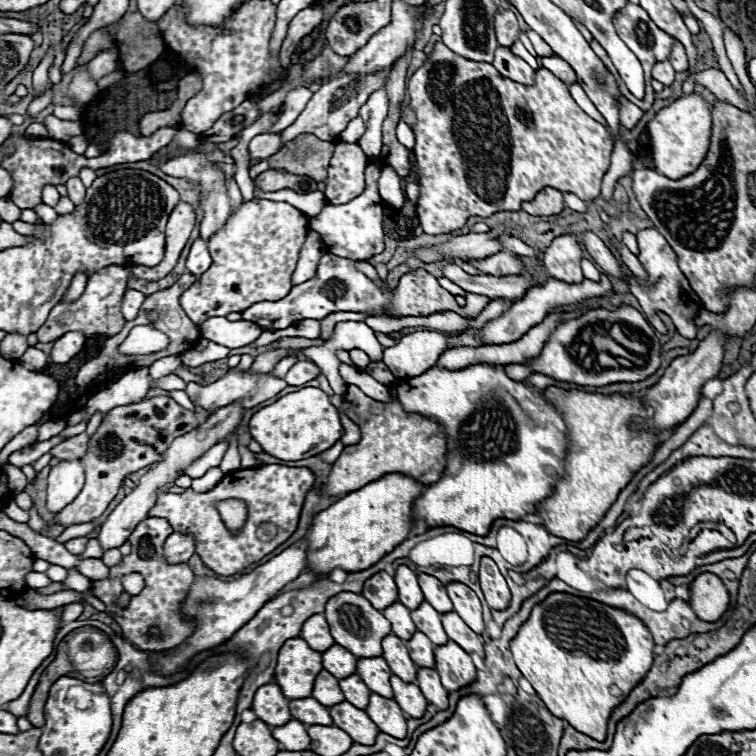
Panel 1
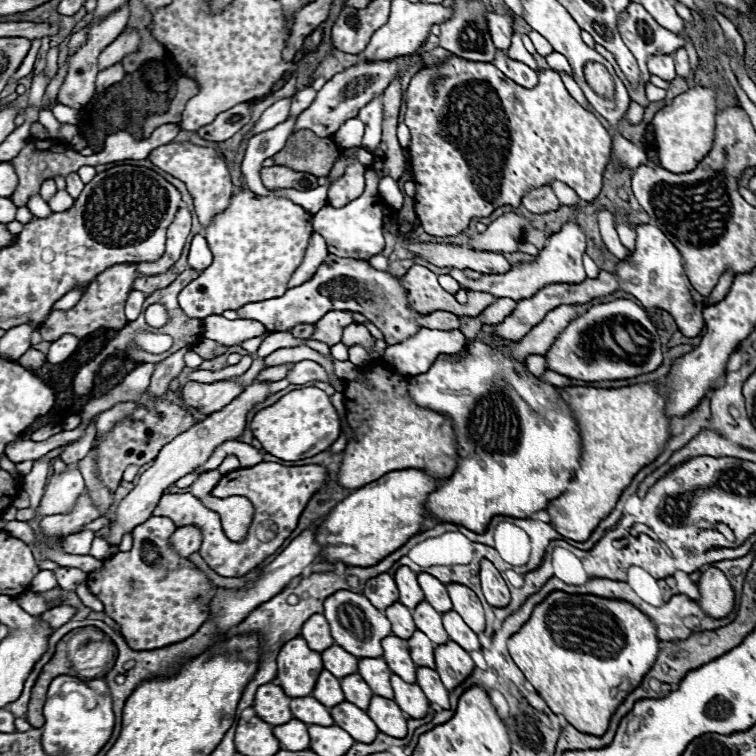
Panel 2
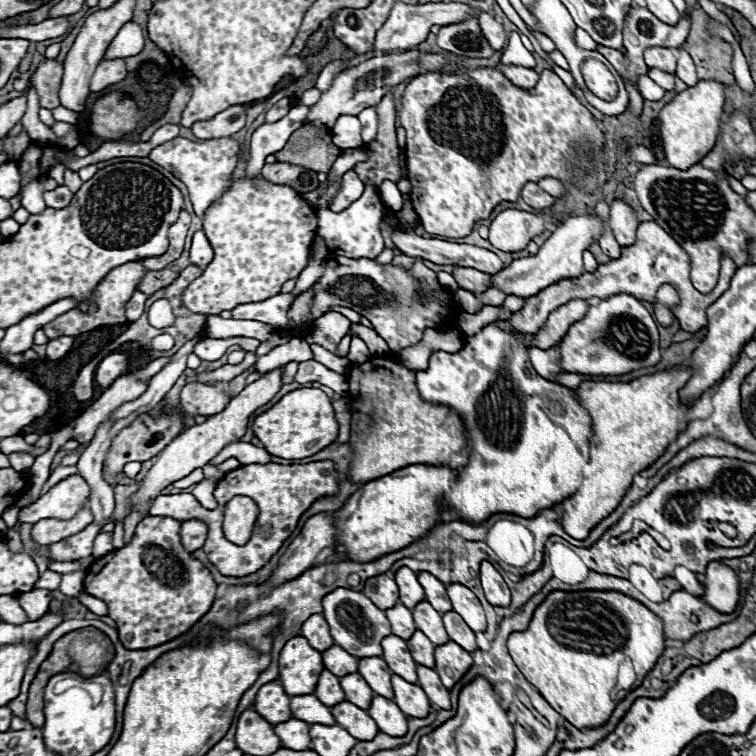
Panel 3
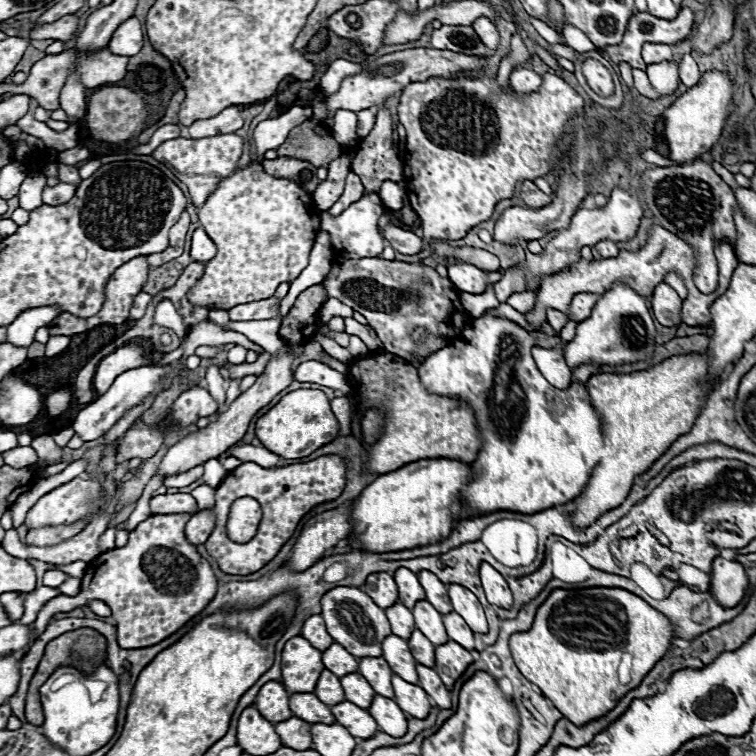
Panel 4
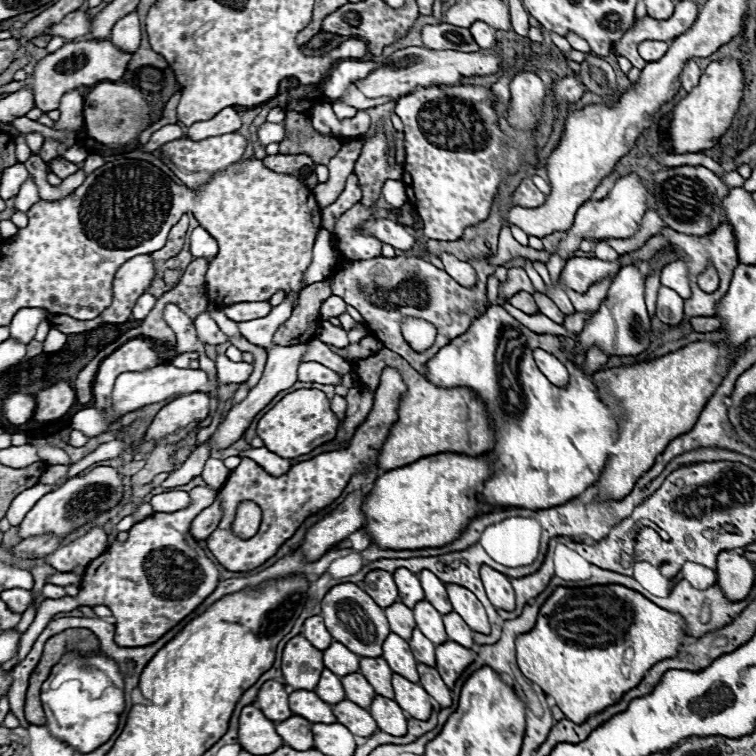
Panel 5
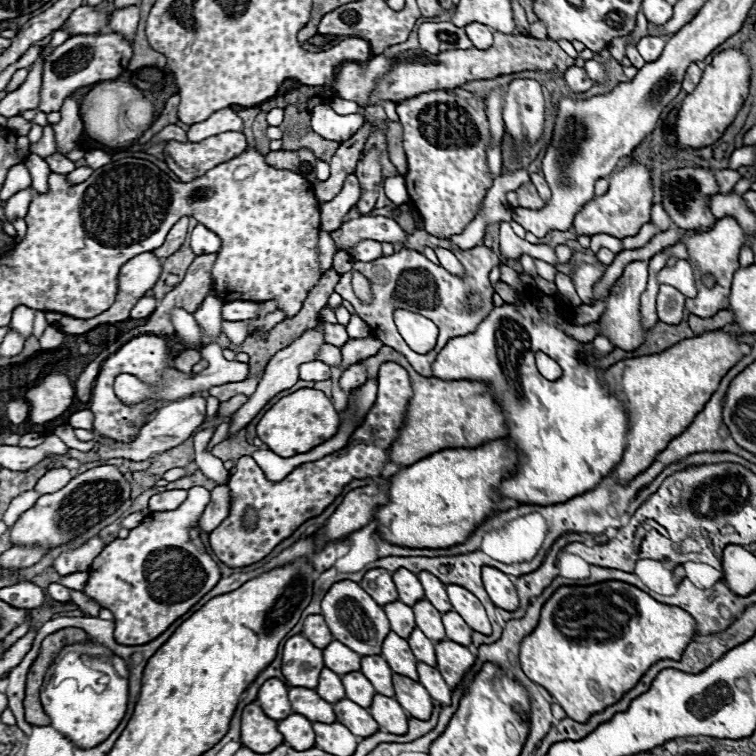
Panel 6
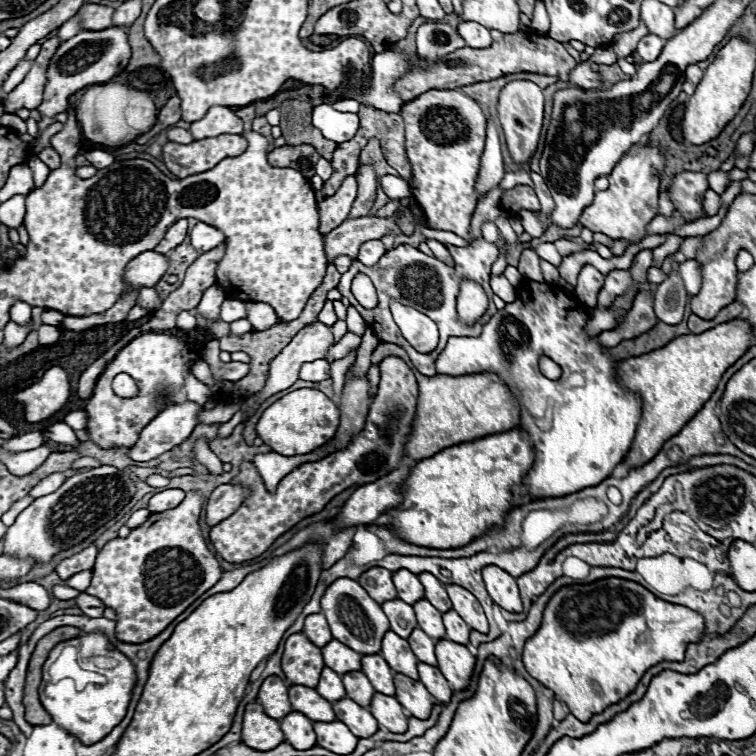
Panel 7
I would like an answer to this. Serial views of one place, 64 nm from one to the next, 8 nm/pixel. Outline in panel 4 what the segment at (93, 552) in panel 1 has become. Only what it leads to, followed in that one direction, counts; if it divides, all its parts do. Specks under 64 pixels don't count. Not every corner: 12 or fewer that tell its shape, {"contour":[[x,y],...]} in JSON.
{"contour":[[127,522],[108,528],[99,539],[101,552],[115,548],[118,528],[126,529]]}

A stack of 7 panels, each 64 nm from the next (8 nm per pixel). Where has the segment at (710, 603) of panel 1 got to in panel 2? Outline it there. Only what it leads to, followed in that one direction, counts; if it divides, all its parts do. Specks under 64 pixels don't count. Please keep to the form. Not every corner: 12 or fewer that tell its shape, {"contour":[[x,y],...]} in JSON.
{"contour":[[718,568],[698,580],[698,606],[706,616],[726,616],[734,590]]}

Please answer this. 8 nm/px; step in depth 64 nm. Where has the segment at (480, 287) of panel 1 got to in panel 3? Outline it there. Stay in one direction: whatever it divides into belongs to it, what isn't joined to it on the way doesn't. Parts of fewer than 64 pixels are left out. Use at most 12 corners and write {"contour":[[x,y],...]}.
{"contour":[[598,216],[564,220],[536,256],[492,274],[488,288],[530,298],[578,278]]}

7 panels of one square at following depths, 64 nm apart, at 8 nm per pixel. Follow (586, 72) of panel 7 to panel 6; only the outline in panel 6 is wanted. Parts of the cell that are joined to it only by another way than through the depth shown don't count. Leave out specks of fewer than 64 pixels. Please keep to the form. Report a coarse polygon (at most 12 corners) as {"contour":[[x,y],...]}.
{"contour":[[570,66],[564,74],[570,94],[592,88],[584,68]]}

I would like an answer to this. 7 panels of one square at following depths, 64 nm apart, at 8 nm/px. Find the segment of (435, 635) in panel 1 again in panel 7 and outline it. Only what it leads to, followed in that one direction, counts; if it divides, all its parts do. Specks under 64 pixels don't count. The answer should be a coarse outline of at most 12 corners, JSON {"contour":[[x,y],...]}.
{"contour":[[428,600],[414,604],[418,628],[430,638],[446,636],[442,612]]}

